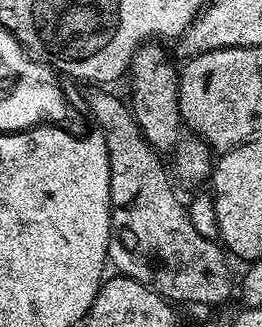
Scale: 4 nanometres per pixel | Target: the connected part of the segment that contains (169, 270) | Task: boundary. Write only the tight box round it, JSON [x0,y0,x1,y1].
[90,88,230,306]

